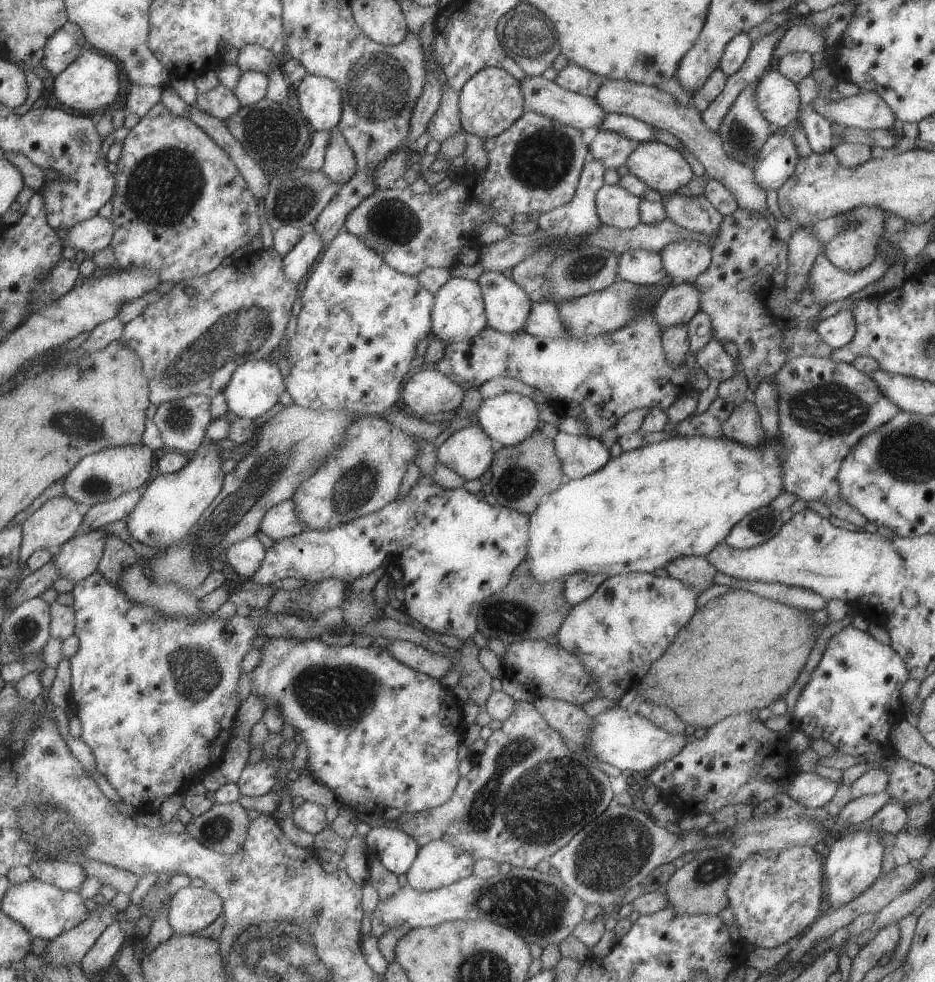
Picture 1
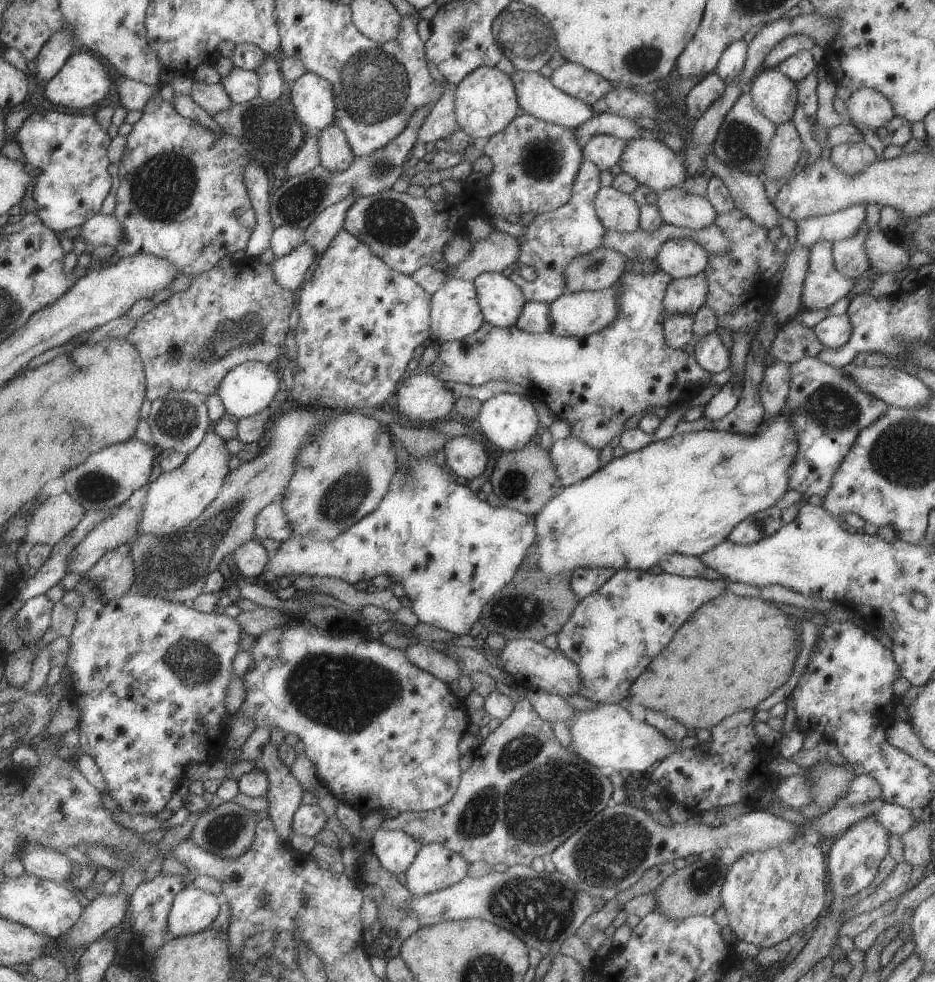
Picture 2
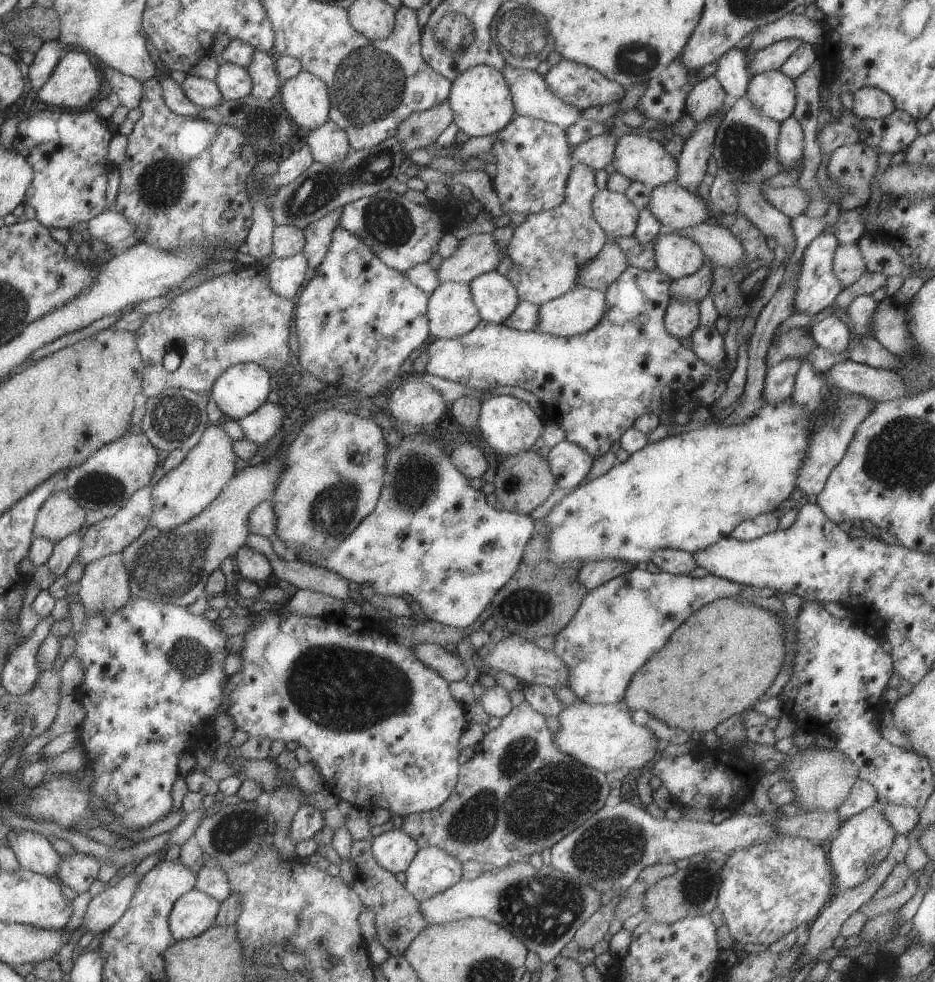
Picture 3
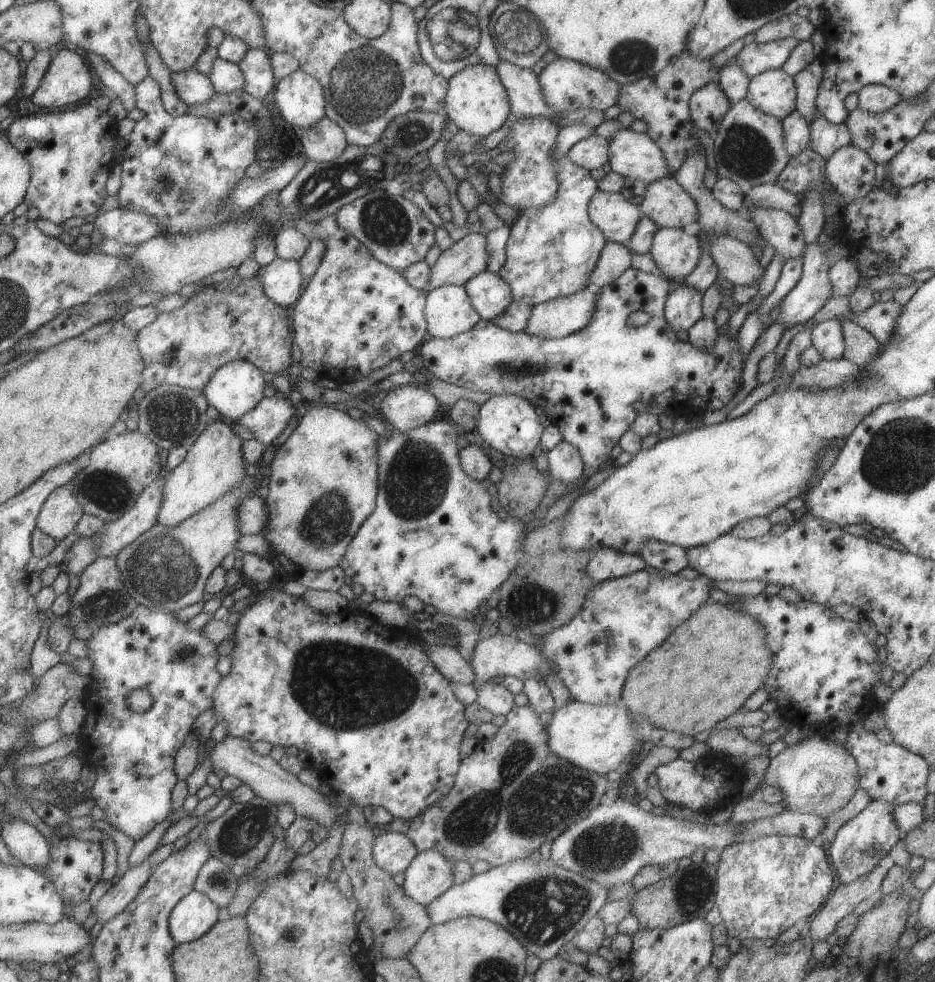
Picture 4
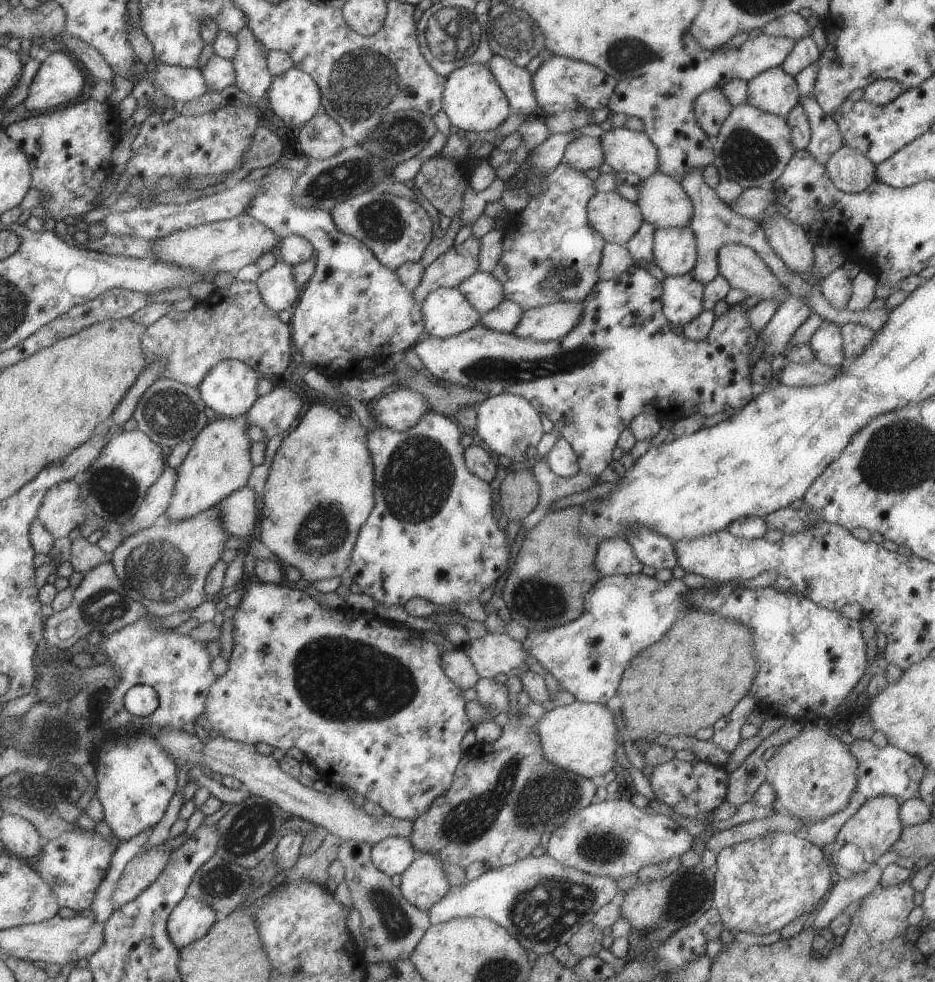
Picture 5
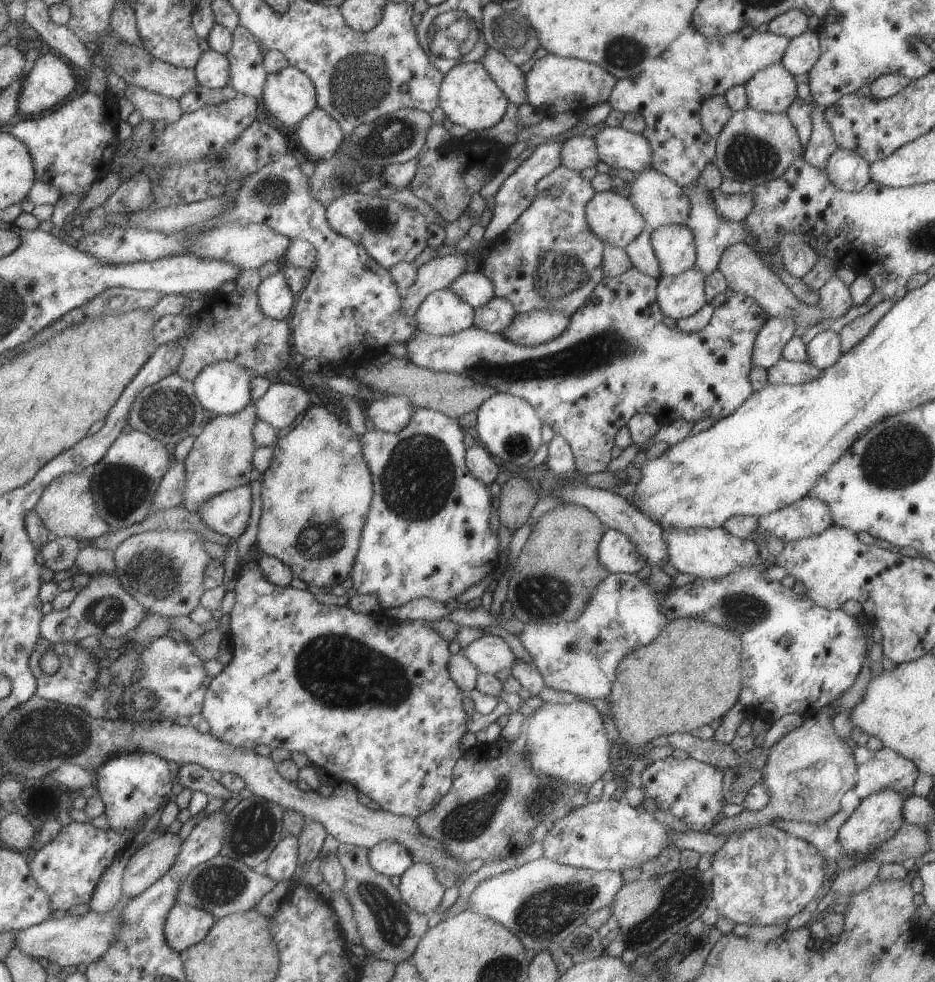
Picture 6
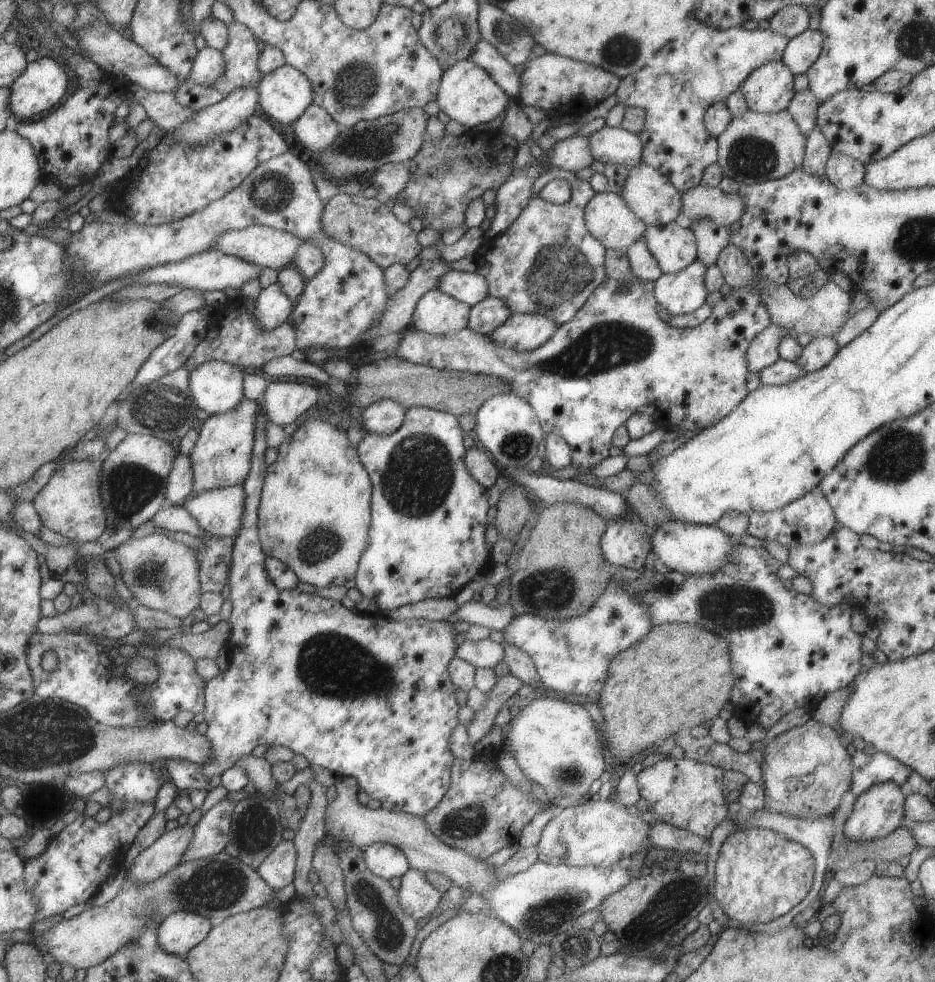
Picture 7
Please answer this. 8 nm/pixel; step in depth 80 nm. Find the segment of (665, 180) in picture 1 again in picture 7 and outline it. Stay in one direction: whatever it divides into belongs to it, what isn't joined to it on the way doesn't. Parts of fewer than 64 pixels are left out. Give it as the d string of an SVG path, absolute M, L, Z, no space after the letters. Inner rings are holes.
M607 127L592 132L586 138L589 152L595 160L604 164L613 163L635 166L640 162L642 142L636 134L621 127Z

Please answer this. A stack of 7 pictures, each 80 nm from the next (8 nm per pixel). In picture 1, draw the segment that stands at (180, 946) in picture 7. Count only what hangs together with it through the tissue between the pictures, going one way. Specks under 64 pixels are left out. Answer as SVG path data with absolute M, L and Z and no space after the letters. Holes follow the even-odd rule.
M207 886L178 889L169 899L168 924L175 935L192 935L222 913L222 900Z

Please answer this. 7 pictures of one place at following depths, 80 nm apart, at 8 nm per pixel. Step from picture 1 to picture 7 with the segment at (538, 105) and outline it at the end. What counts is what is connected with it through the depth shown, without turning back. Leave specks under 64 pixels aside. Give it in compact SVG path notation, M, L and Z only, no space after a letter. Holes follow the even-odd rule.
M479 39L472 44L467 59L482 68L509 98L516 100L520 87L520 75L515 73L514 66L511 66L496 48L487 41Z

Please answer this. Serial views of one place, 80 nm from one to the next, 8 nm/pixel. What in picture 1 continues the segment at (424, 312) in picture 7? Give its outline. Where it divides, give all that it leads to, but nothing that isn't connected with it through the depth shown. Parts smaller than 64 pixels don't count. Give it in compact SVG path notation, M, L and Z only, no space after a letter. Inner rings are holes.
M454 277L434 294L434 303L430 312L430 332L444 345L475 336L486 326L486 316L479 285L467 278Z

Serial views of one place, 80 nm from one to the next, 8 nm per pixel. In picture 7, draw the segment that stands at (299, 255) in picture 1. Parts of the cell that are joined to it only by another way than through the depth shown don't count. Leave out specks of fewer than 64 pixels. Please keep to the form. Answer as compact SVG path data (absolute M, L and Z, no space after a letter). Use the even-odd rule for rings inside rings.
M275 282L262 288L254 300L252 319L261 330L270 331L287 320L291 314L291 301L281 292Z

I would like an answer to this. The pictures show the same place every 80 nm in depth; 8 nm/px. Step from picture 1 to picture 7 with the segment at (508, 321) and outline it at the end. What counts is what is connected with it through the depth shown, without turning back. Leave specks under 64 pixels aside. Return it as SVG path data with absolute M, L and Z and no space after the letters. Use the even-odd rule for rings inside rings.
M446 270L440 279L437 279L435 287L439 292L467 304L468 307L487 296L487 283L475 272Z

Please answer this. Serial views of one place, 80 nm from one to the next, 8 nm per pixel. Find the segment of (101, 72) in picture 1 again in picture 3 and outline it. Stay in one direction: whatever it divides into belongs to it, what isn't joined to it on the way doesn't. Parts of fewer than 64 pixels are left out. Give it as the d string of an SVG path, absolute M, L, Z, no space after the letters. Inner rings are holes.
M67 51L37 91L37 100L57 108L81 108L97 94L102 74L97 75L84 52Z

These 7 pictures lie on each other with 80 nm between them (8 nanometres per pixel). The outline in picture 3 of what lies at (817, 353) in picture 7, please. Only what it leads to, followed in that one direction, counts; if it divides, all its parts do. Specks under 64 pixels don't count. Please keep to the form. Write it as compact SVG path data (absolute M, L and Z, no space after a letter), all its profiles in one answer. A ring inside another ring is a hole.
M834 315L825 317L810 328L809 334L818 347L841 354L847 349L851 330Z

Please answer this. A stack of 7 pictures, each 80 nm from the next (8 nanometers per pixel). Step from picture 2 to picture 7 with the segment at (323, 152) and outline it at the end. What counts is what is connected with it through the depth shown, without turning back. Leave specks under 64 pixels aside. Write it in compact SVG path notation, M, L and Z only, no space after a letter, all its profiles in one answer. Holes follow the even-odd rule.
M312 102L294 120L293 132L302 148L318 153L334 139L339 126L323 107Z

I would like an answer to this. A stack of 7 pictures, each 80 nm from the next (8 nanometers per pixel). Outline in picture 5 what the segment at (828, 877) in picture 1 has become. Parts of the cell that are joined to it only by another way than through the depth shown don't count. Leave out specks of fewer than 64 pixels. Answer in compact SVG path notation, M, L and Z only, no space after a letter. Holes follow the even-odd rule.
M879 795L867 799L855 814L839 827L832 843L833 852L830 853L839 879L848 879L851 875L865 870L899 838L903 826L900 823L898 808L899 802L894 796Z

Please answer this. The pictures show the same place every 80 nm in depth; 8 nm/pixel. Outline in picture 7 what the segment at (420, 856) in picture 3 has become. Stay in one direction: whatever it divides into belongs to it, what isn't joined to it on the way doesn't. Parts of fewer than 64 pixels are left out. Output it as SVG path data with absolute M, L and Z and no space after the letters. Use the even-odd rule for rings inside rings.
M407 869L407 872L400 876L400 887L397 891L397 898L403 912L411 915L413 920L419 921L421 918L429 916L438 906L441 897L442 894L425 880L424 873L415 869Z

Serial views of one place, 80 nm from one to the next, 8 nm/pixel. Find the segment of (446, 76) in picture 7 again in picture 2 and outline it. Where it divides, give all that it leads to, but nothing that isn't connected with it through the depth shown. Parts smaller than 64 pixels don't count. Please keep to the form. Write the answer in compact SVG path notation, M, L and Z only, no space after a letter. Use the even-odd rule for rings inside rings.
M497 67L474 68L456 84L453 96L456 124L470 140L476 137L489 138L503 130L512 118L523 113L517 104L510 76Z

